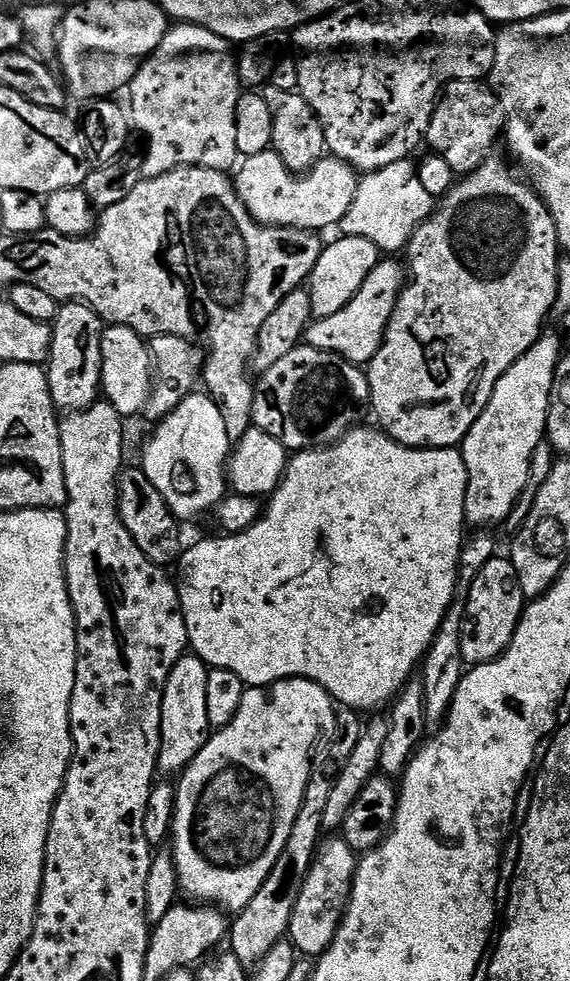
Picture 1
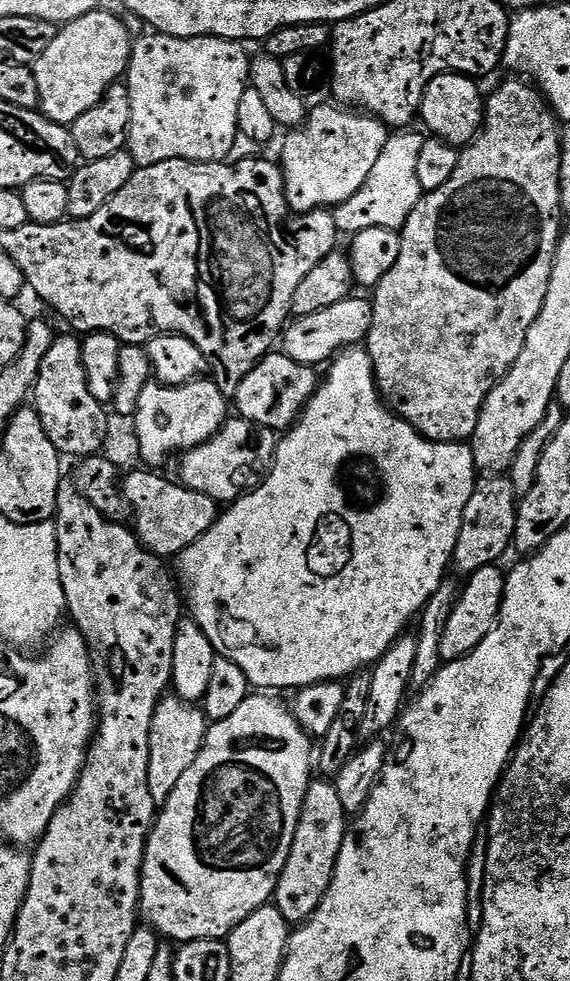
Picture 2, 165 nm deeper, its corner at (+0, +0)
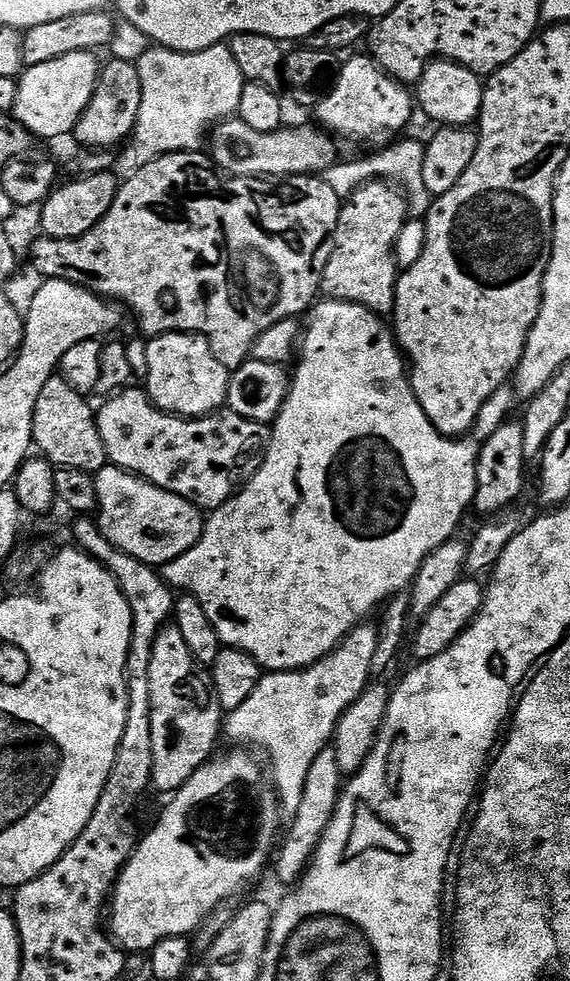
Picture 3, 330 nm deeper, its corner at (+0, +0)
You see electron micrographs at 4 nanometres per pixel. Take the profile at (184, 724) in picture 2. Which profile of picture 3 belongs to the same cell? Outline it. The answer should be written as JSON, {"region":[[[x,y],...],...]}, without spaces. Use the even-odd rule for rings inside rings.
{"region":[[[169,622],[160,629],[158,638],[154,638],[150,670],[150,742],[154,742],[154,766],[152,767],[153,789],[175,794],[184,783],[191,778],[202,765],[213,759],[217,751],[216,739],[222,736],[222,709],[216,691],[212,685],[211,671],[197,662],[190,654],[186,642],[182,639],[182,630],[174,622]]]}

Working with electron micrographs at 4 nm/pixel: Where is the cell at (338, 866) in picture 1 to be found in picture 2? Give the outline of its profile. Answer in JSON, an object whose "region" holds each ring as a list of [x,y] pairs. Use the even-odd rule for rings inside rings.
{"region":[[[328,778],[313,779],[302,802],[298,830],[294,830],[294,846],[290,846],[290,858],[286,858],[286,866],[282,866],[282,874],[276,883],[274,903],[289,925],[305,924],[314,910],[318,910],[326,890],[330,890],[338,854],[349,827],[350,817],[342,810],[335,783]]]}

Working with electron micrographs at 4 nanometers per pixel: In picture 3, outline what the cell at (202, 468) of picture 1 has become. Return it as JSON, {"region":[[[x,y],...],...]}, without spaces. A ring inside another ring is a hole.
{"region":[[[167,332],[147,341],[144,364],[148,367],[148,397],[163,412],[195,418],[219,412],[228,402],[230,369],[222,366],[208,345],[208,339],[191,332]]]}

